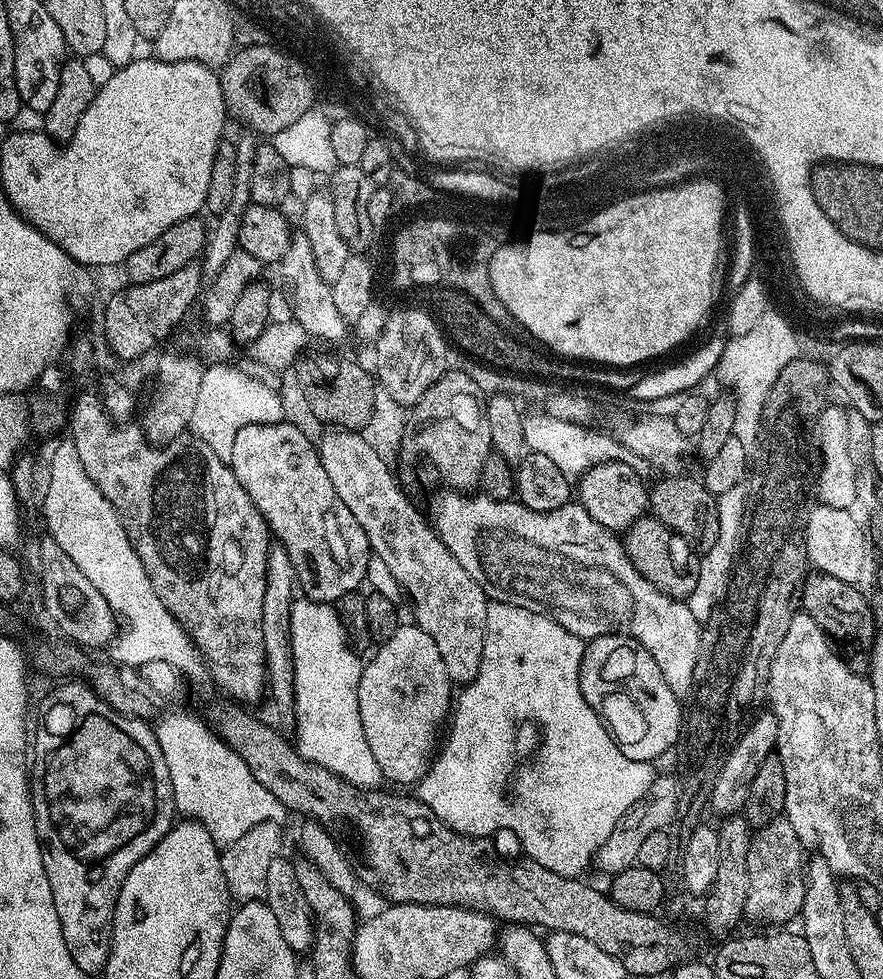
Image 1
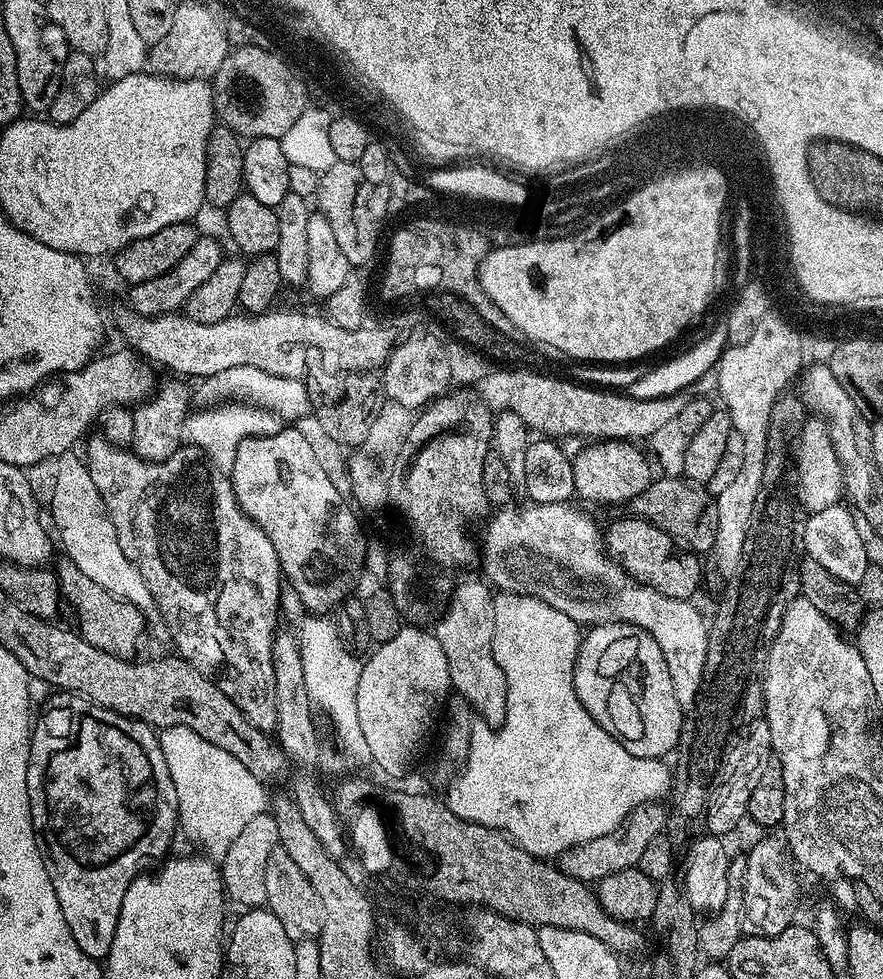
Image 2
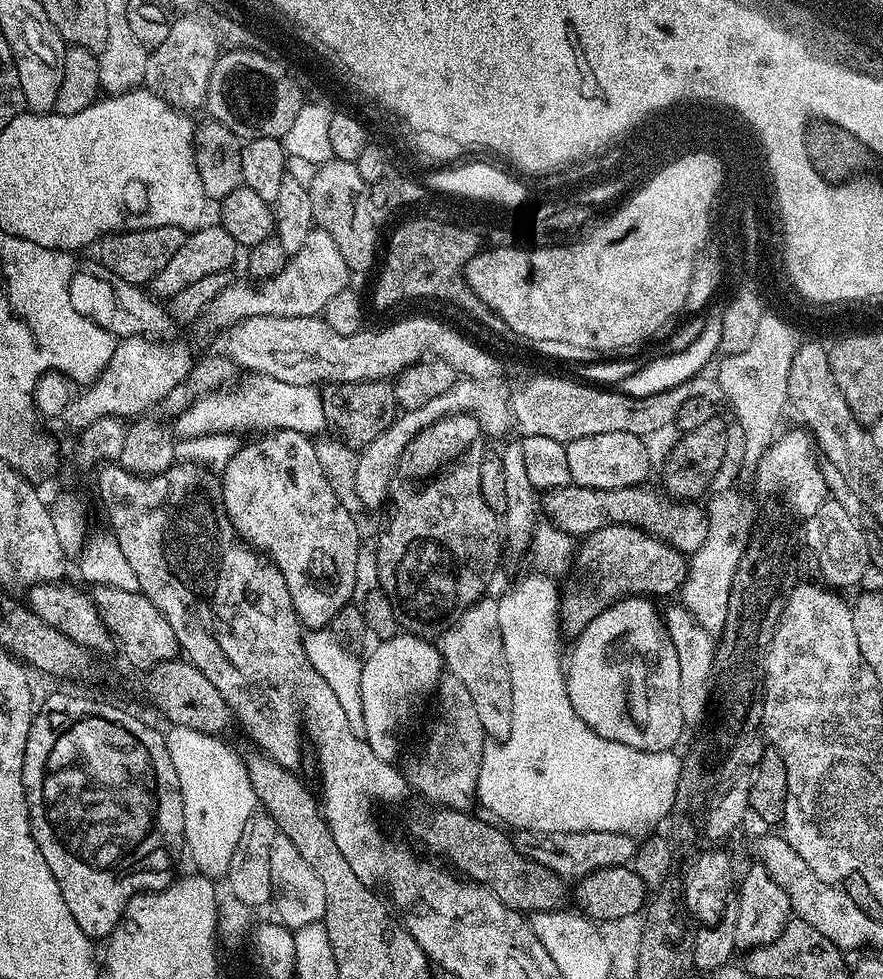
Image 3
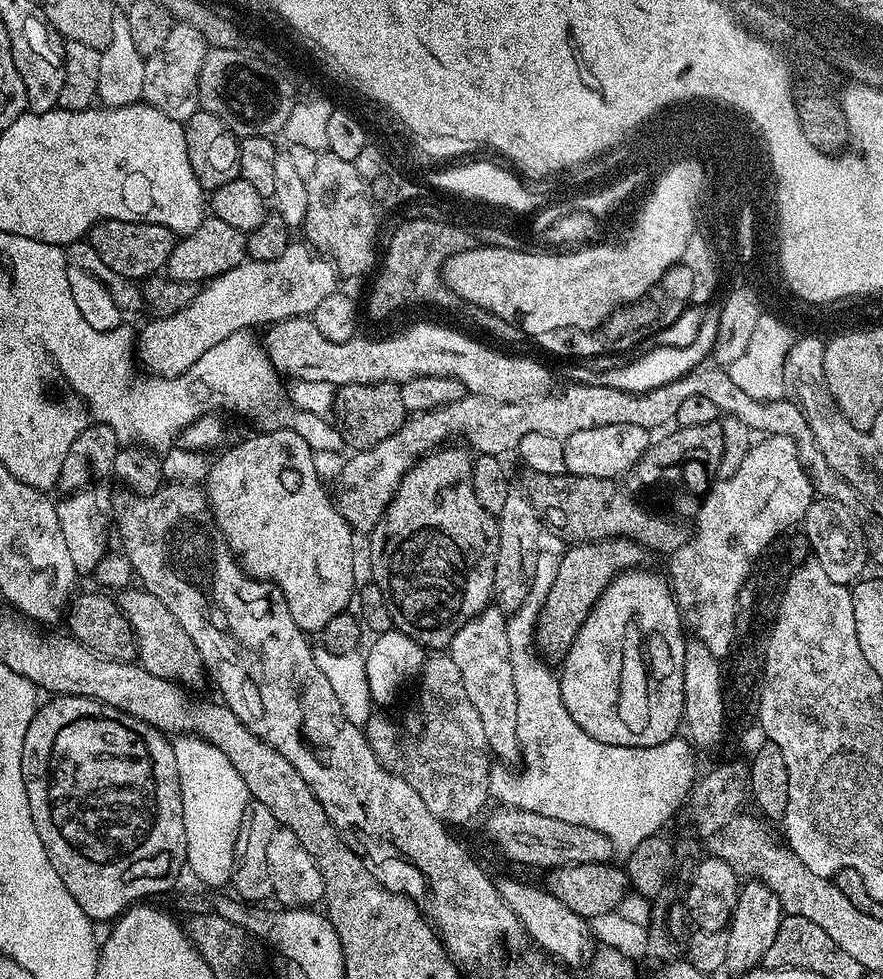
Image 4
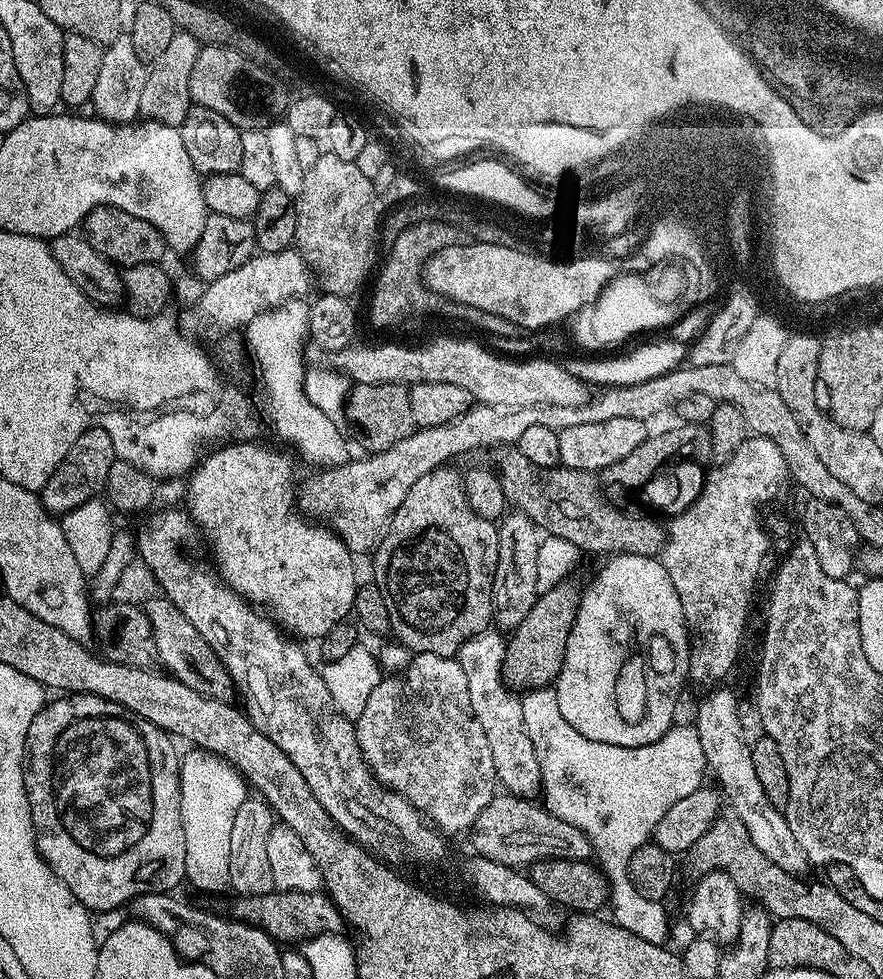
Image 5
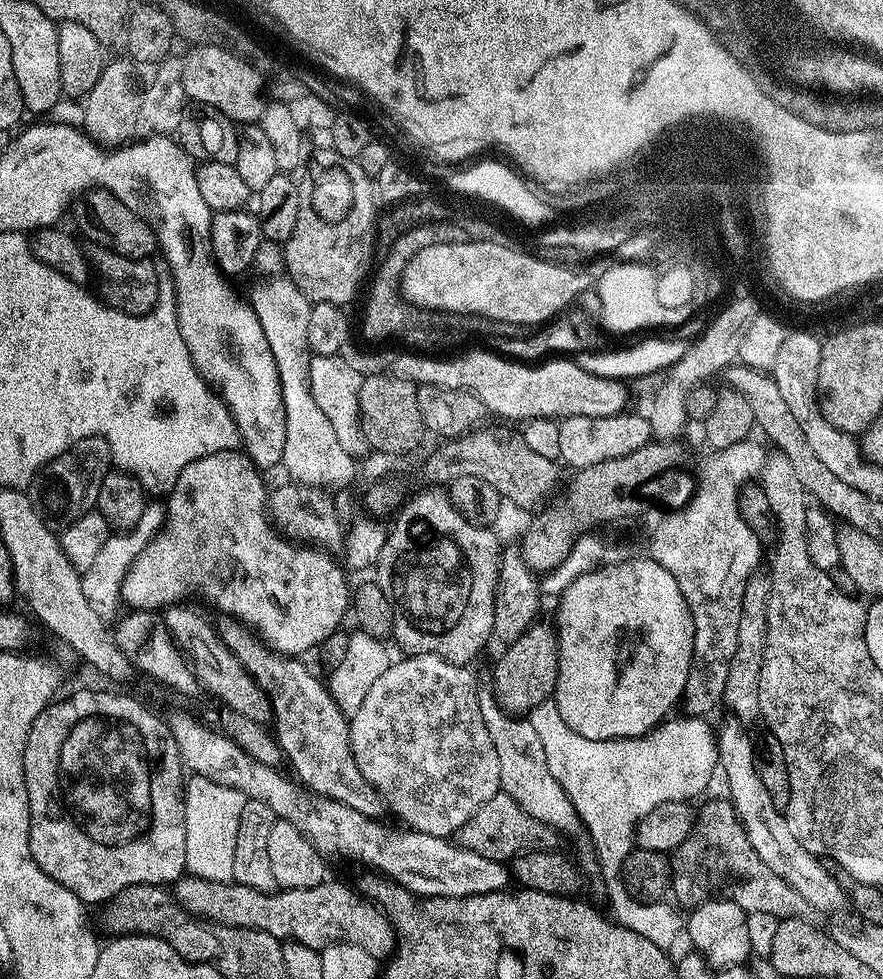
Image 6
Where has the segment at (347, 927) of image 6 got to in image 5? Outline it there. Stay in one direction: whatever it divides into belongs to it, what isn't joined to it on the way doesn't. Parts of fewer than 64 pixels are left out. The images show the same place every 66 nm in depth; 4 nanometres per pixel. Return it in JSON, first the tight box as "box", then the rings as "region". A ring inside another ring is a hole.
{"box":[231,891,346,942],"region":[[[323,891],[318,892],[267,892],[264,896],[237,895],[231,915],[241,924],[255,926],[280,942],[311,938],[324,932],[343,933],[346,921],[336,909],[335,902]]]}

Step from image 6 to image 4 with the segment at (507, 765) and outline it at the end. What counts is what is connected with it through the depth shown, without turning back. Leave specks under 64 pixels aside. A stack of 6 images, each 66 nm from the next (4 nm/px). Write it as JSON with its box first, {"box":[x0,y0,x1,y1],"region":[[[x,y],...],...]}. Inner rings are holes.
{"box":[450,606,522,762],"region":[[[489,606],[477,614],[473,620],[466,622],[458,634],[454,634],[450,645],[450,655],[454,666],[462,673],[462,686],[466,686],[466,695],[474,702],[474,710],[478,710],[478,718],[482,718],[482,730],[486,730],[488,751],[500,762],[519,761],[522,749],[518,742],[518,690],[514,682],[514,670],[510,662],[510,642],[508,641],[508,621],[505,613],[495,606]]]}

